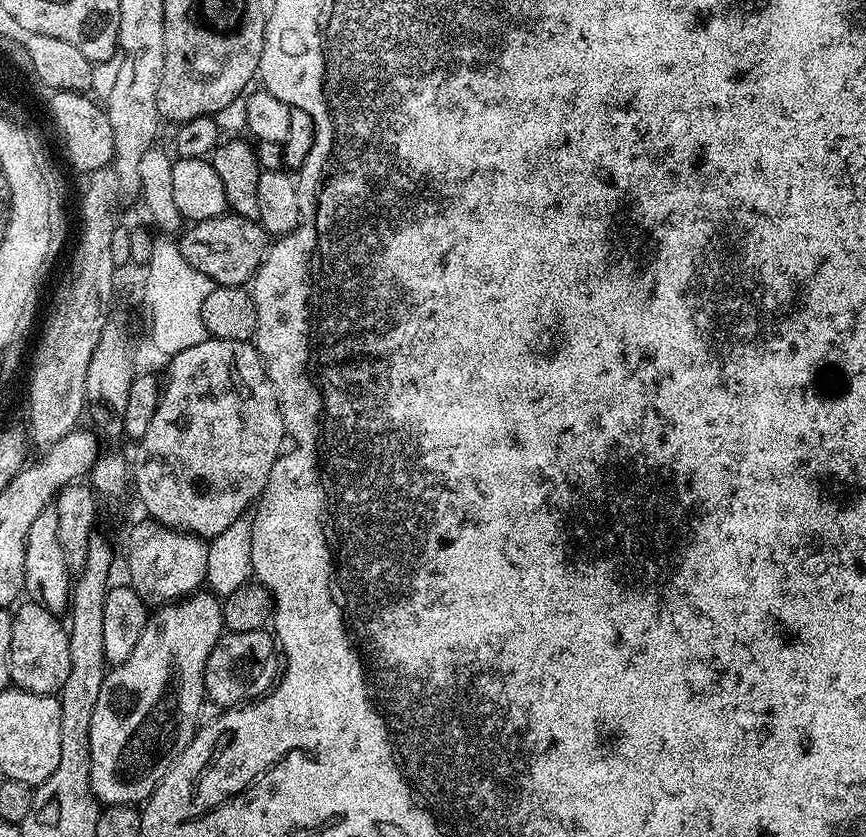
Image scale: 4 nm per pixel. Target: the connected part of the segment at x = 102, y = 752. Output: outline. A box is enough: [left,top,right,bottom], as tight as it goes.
[90,590,224,806]

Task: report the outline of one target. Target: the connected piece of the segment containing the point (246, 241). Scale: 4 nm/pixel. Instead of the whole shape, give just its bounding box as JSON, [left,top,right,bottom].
[178,214,270,288]

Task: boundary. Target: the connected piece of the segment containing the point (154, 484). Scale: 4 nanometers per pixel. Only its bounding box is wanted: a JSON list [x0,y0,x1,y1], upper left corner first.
[130,338,286,538]

